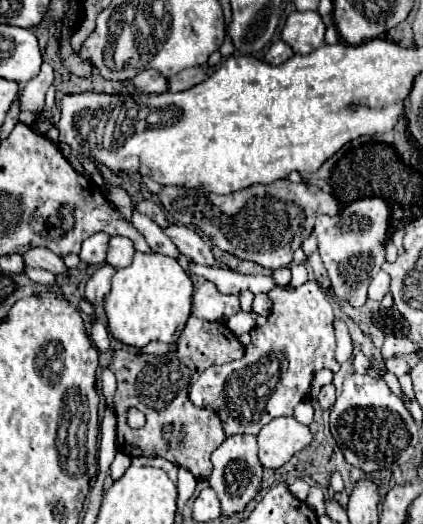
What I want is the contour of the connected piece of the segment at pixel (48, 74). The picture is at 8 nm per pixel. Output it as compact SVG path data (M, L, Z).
M43 64L39 76L29 80L21 92L21 110L41 112L45 104L45 92L51 84L53 84L53 68L49 64Z

